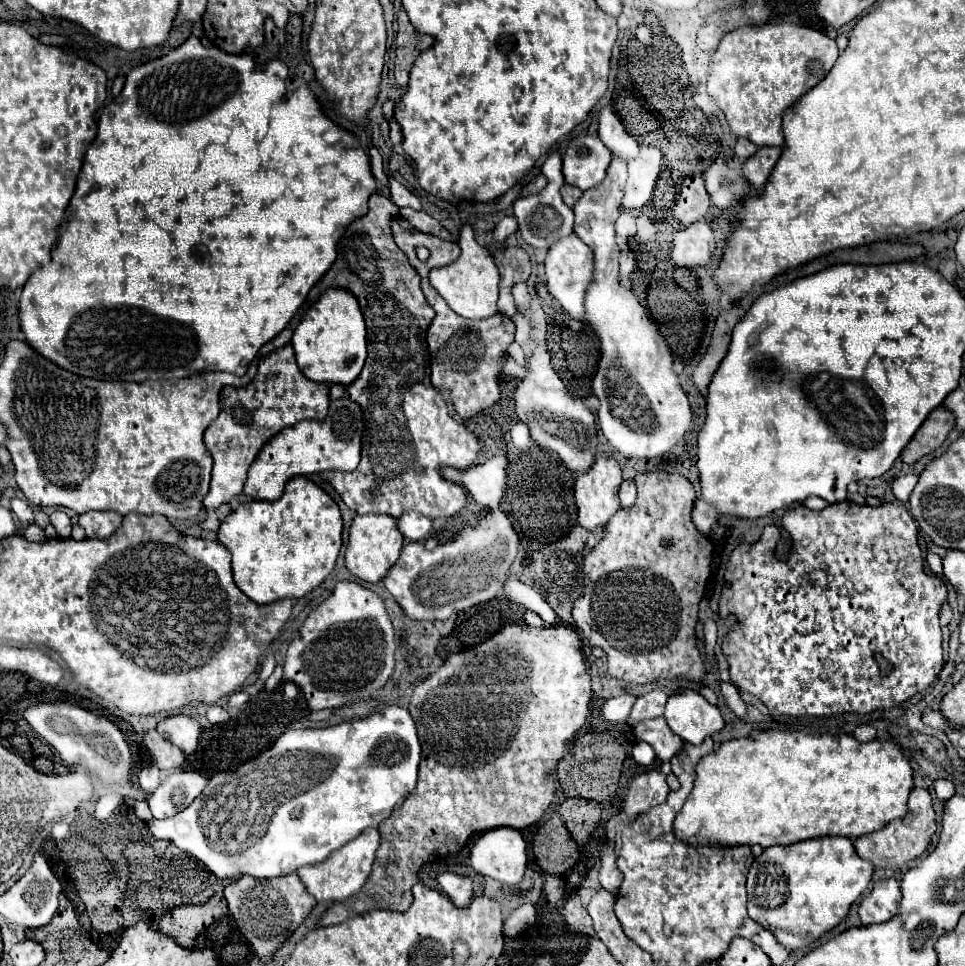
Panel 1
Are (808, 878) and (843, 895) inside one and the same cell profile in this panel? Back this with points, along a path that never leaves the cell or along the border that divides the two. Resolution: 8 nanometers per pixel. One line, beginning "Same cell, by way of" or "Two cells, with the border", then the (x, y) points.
Same cell, by way of (842, 895)

